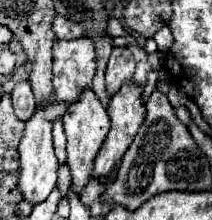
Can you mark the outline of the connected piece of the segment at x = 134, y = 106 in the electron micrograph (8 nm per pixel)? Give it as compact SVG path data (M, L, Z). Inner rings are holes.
M134 82L122 84L120 92L110 98L108 116L112 120L112 128L94 160L92 178L96 180L108 176L114 170L144 122L144 104Z

